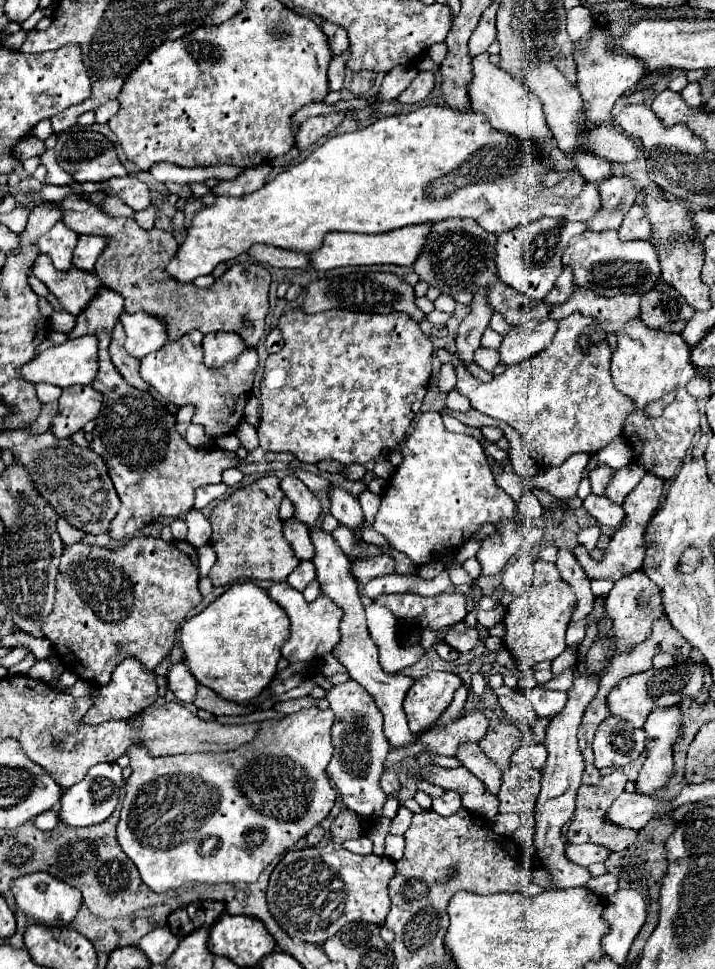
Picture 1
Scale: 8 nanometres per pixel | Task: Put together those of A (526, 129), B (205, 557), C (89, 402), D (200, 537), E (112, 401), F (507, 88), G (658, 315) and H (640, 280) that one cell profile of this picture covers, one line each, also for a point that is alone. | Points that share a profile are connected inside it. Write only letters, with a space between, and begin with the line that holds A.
A F
B
C
D
E
G
H

